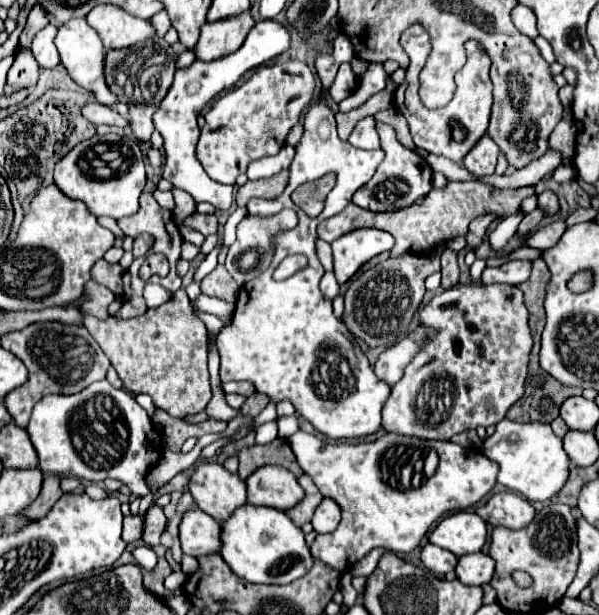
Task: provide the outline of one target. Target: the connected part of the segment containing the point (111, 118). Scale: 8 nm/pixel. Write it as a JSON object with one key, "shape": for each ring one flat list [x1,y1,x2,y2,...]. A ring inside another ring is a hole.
{"shape":[[87,102,83,108,81,108,81,114,95,126,99,124,109,124,109,126,123,126,127,128,127,120,123,116,117,114,117,110,105,106,105,104,99,104,99,102]]}

